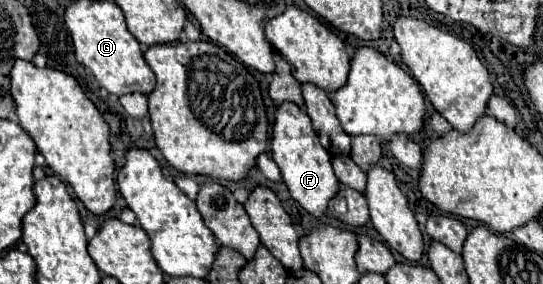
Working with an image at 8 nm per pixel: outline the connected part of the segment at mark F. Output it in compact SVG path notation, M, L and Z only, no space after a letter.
M284 103L276 109L276 123L270 141L272 159L282 171L282 181L286 183L294 201L298 201L312 217L320 219L328 211L330 199L338 193L340 183L332 171L332 155L320 145L318 135L312 129L310 117L304 109L294 103Z

